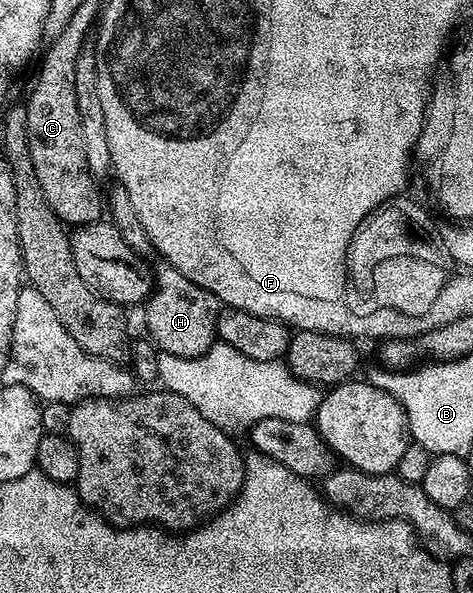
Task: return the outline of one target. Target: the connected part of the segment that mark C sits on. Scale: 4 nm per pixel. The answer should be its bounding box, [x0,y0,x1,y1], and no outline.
[26,18,102,226]

